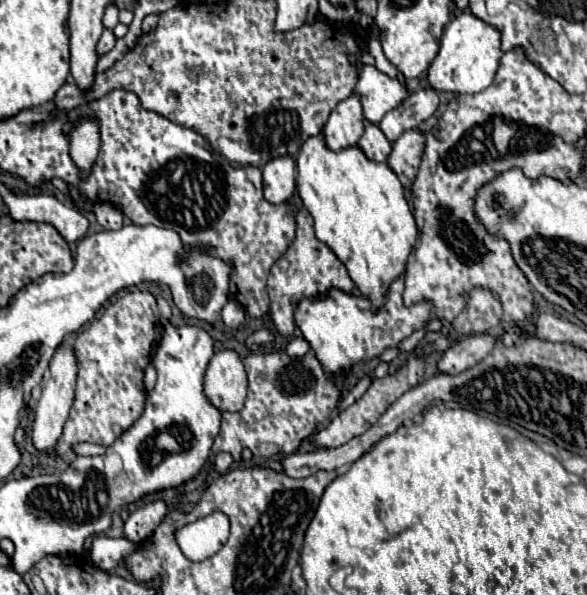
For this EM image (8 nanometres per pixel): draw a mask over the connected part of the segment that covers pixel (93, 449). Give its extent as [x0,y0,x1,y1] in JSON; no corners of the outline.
[74,444,106,456]

